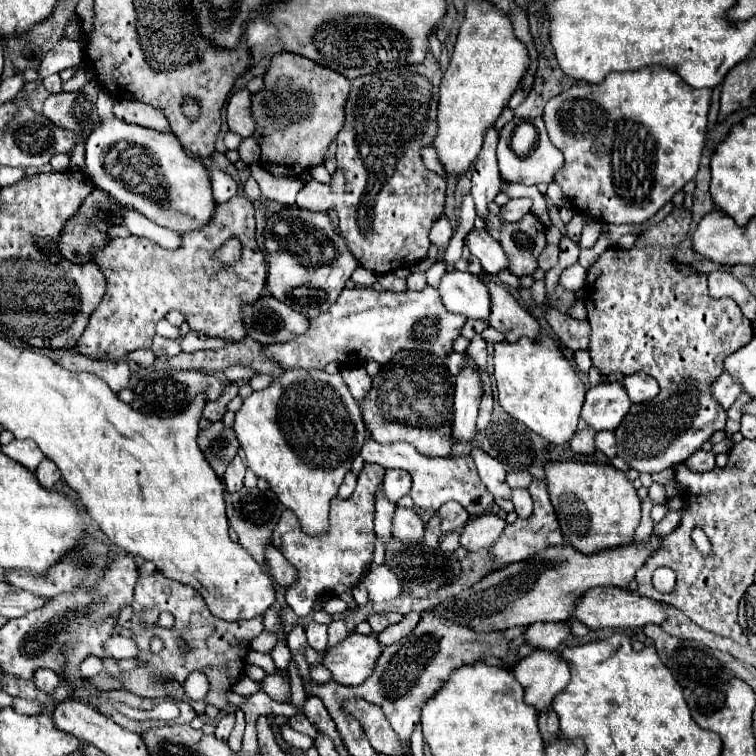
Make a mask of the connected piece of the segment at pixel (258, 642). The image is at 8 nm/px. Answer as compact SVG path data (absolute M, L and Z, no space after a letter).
M260 634L260 636L254 638L254 642L252 642L252 648L254 648L256 652L262 652L262 654L272 652L274 646L276 646L276 636L274 636L274 634Z

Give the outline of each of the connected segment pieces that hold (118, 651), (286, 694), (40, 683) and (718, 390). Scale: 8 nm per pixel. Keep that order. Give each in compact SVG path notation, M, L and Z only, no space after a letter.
M110 636L110 638L106 640L104 650L106 650L112 658L116 658L116 660L138 656L138 648L136 648L134 640L132 640L132 638L124 638L124 636Z
M274 670L272 674L266 676L266 680L262 682L262 690L276 702L280 704L290 704L290 696L292 696L292 686L290 686L290 678L284 670Z
M36 670L34 674L34 682L40 690L44 690L46 694L50 694L56 686L58 686L58 674L54 674L52 670Z
M722 372L712 384L710 384L710 390L714 394L714 400L724 406L726 410L734 404L734 400L742 394L742 388L736 380L732 380L726 372Z

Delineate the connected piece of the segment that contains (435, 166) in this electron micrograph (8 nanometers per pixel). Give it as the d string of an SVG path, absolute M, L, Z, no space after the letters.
M424 146L424 148L422 148L422 162L424 162L424 166L426 166L428 170L444 176L442 166L440 166L440 162L436 160L436 152L432 150L432 146Z

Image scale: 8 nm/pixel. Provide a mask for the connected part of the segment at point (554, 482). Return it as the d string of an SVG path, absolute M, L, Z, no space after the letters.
M548 462L546 486L558 516L564 540L582 554L596 554L608 548L634 544L634 530L640 524L640 500L632 482L608 464Z

